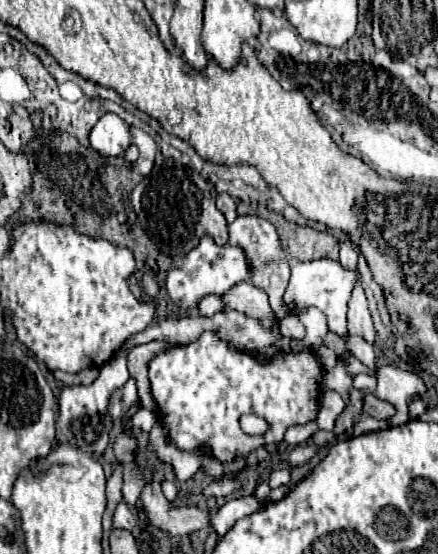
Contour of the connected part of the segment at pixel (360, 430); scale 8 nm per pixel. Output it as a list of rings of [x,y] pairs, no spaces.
[[[362,416],[356,424],[354,424],[354,434],[352,436],[362,436],[362,434],[368,434],[368,432],[376,432],[376,430],[386,430],[390,426],[390,422],[386,420],[376,420],[372,416]]]

